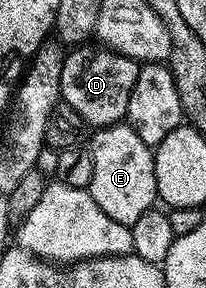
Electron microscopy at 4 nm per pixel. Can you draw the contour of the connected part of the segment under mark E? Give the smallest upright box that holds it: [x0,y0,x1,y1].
[89,122,159,225]

